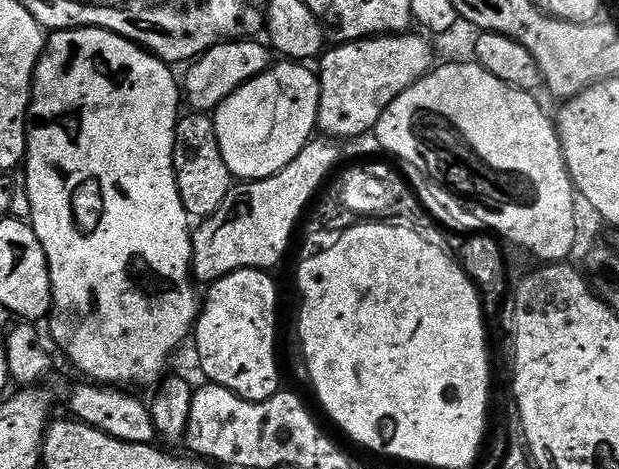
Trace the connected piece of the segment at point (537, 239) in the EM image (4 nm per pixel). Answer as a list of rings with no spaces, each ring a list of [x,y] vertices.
[[[477,61],[450,62],[450,119],[456,121],[492,165],[532,175],[540,193],[540,201],[530,207],[530,215],[526,217],[498,217],[498,207],[492,207],[496,211],[490,213],[478,207],[473,218],[507,244],[515,243],[549,265],[569,260],[574,251],[574,242],[578,239],[578,219],[574,216],[576,192],[566,168],[566,158],[562,156],[557,128],[534,97],[531,92],[511,87],[494,77]]]

